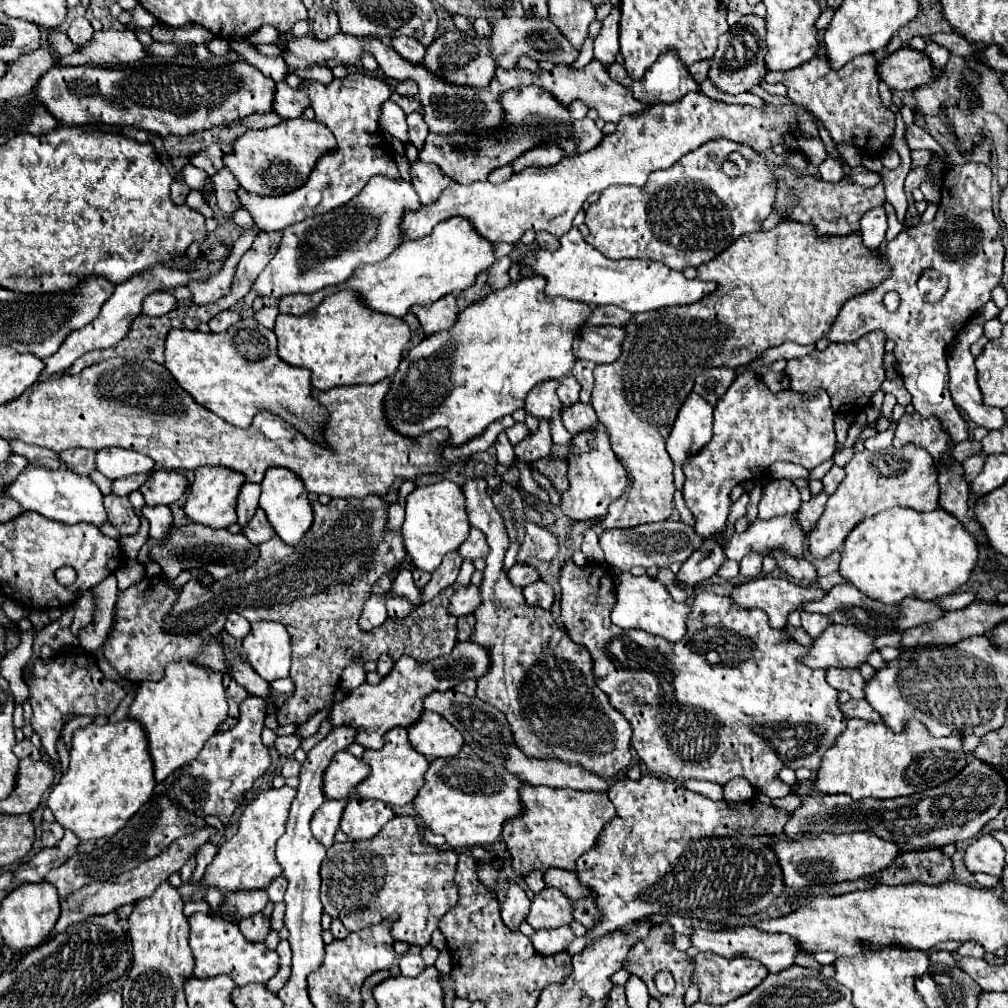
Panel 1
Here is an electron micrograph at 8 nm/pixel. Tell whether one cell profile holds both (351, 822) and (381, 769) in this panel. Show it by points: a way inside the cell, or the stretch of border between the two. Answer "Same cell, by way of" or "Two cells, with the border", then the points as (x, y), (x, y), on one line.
Two cells, with the border (354, 794), (357, 794), (360, 798), (366, 800), (373, 799), (373, 801), (386, 802), (386, 804), (392, 805), (393, 807)

